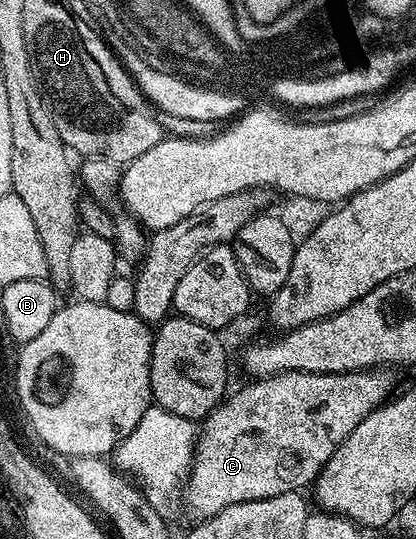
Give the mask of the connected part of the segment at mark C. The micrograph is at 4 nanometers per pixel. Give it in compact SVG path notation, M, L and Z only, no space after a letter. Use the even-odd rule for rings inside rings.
M390 371L278 372L276 376L252 379L250 382L247 382L251 384L245 385L240 392L232 391L224 399L223 403L202 421L201 431L198 433L195 441L195 458L191 461L191 473L187 475L186 485L181 492L182 503L187 503L187 508L195 515L194 519L196 521L201 521L207 519L208 516L221 514L221 510L225 510L237 502L264 500L265 498L273 498L277 494L299 492L303 490L306 484L308 487L314 481L315 477L319 475L319 472L325 466L325 462L329 462L329 458L335 453L337 446L341 446L341 442L345 442L345 438L349 438L349 434L353 434L353 430L357 430L359 423L365 418L369 418L369 414L373 414L373 410L377 410L382 404L387 403L393 392L393 389L391 389L391 376L387 372Z

